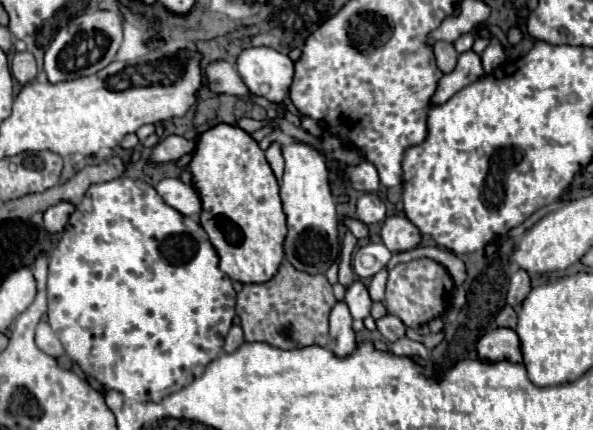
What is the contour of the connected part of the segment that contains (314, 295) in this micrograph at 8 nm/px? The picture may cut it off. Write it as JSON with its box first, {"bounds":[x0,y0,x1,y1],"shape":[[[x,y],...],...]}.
{"bounds":[236,260,336,348],"shape":[[[288,260],[282,262],[278,274],[262,284],[244,284],[244,288],[238,292],[238,304],[236,314],[242,320],[242,330],[246,340],[262,340],[268,344],[274,344],[278,348],[302,348],[306,344],[328,344],[328,314],[330,308],[336,304],[336,298],[332,294],[332,286],[324,274],[308,274],[302,270],[296,270]]]}

